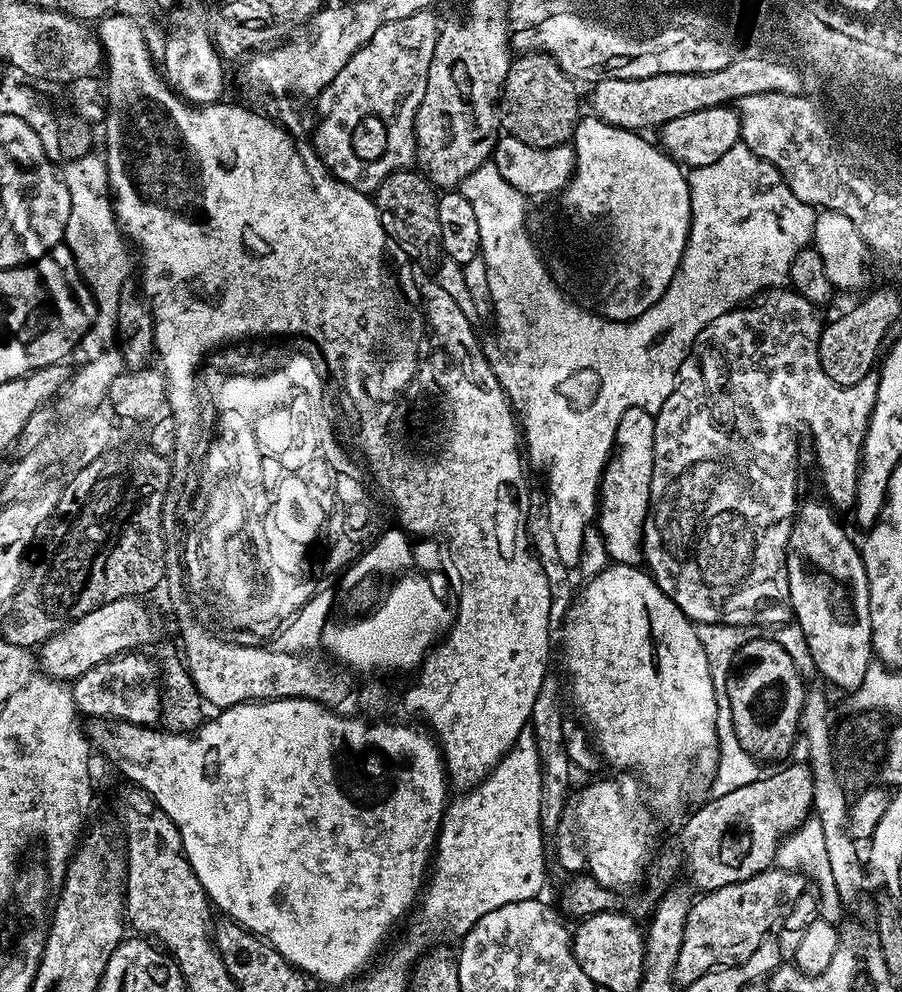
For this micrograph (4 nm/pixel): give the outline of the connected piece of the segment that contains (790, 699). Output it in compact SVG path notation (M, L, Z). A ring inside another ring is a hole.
M771 638L746 641L737 650L728 671L725 690L733 711L734 730L738 740L752 757L760 762L780 760L798 744L800 715L806 695L805 677L790 662L790 654Z

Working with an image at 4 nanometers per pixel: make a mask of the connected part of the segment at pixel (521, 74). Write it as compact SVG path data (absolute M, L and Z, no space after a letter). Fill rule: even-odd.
M523 53L510 63L498 101L498 120L509 136L528 145L556 147L575 135L578 113L578 86L546 53Z

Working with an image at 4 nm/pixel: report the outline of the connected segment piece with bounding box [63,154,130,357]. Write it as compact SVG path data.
M98 154L95 160L86 160L83 157L81 160L84 162L84 168L88 168L88 176L76 176L76 172L72 172L72 168L66 163L63 165L63 168L68 171L68 179L65 180L66 190L70 190L70 218L66 222L63 243L67 244L68 249L74 254L76 268L84 277L84 283L91 288L92 296L96 300L96 317L86 335L80 339L78 348L81 353L84 351L85 357L99 357L105 351L103 348L111 340L113 343L117 339L119 295L122 293L123 283L130 277L130 270L128 270L129 245L126 243L124 233L120 231L119 222L116 221L116 211L112 209L112 197L108 187L107 159Z

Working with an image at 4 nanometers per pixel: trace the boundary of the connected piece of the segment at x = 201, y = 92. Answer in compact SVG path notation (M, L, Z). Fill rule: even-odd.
M180 8L172 16L172 29L164 44L162 75L177 96L193 106L217 103L224 90L224 64L212 40L209 17L200 8Z

